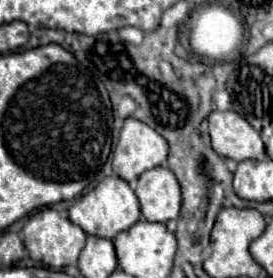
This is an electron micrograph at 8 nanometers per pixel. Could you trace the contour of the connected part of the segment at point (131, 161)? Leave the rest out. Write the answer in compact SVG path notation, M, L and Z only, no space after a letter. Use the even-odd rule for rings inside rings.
M127 118L115 148L113 172L119 178L131 182L145 170L161 166L167 160L167 152L167 140L159 132L155 132L145 122Z

